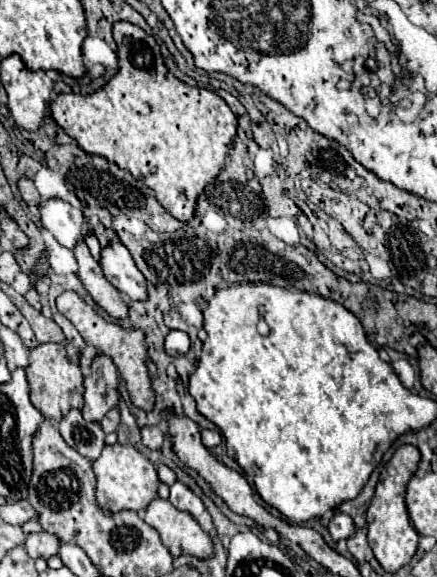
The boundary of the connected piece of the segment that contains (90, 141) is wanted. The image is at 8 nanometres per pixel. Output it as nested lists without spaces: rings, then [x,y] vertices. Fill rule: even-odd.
[[[130,22],[114,24],[114,40],[118,44],[118,74],[98,92],[90,96],[80,94],[60,94],[56,102],[52,102],[52,116],[64,128],[68,136],[72,136],[78,146],[88,152],[102,156],[118,168],[128,170],[134,178],[140,178],[148,188],[154,190],[156,200],[178,220],[190,222],[194,218],[194,210],[198,206],[198,196],[212,182],[228,156],[228,148],[236,136],[236,116],[228,108],[228,104],[206,88],[188,86],[178,80],[164,64],[160,54],[160,46],[152,36]]]

